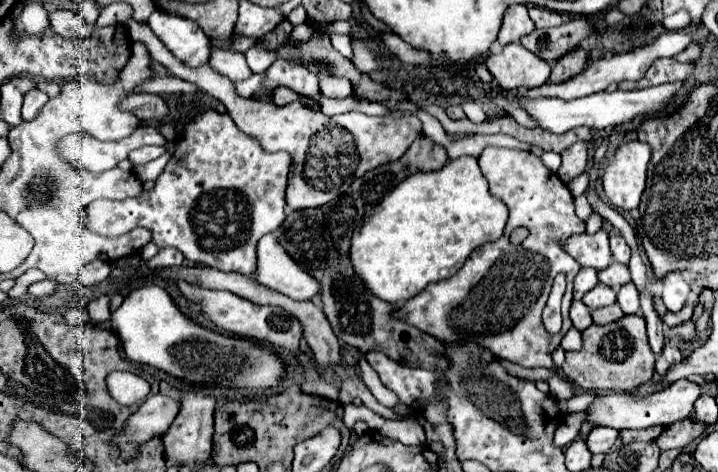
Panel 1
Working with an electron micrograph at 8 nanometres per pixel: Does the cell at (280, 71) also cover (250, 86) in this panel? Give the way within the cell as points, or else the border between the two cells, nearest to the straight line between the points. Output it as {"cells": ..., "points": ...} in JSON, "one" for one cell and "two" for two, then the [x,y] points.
{"cells":"two","points":[[259,95],[262,90],[262,85],[265,83],[265,78],[267,76],[266,72]]}

